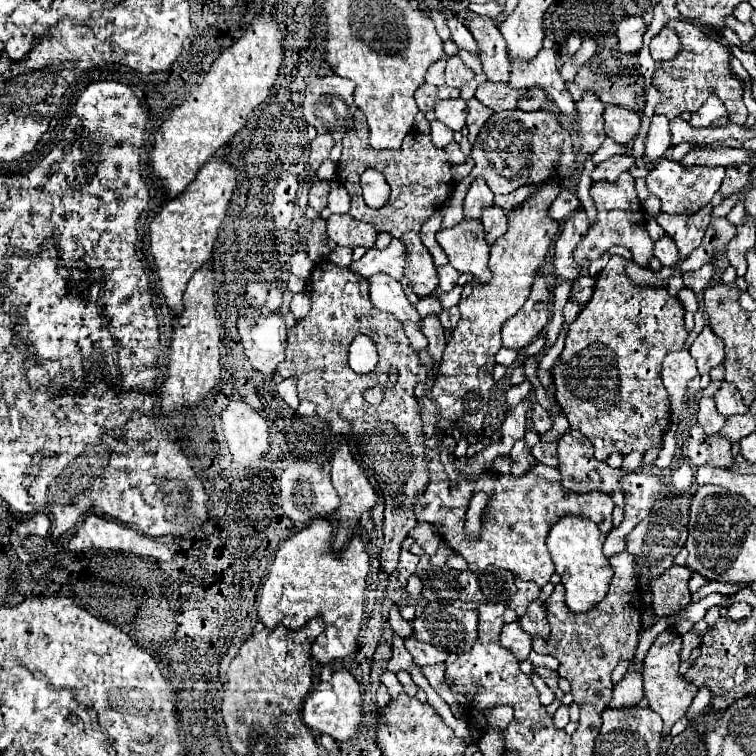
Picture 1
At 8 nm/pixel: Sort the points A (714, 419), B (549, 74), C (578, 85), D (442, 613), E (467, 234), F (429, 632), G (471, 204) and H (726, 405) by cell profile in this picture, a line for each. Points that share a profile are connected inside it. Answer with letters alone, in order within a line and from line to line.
A
B
C
D F
E
G
H

